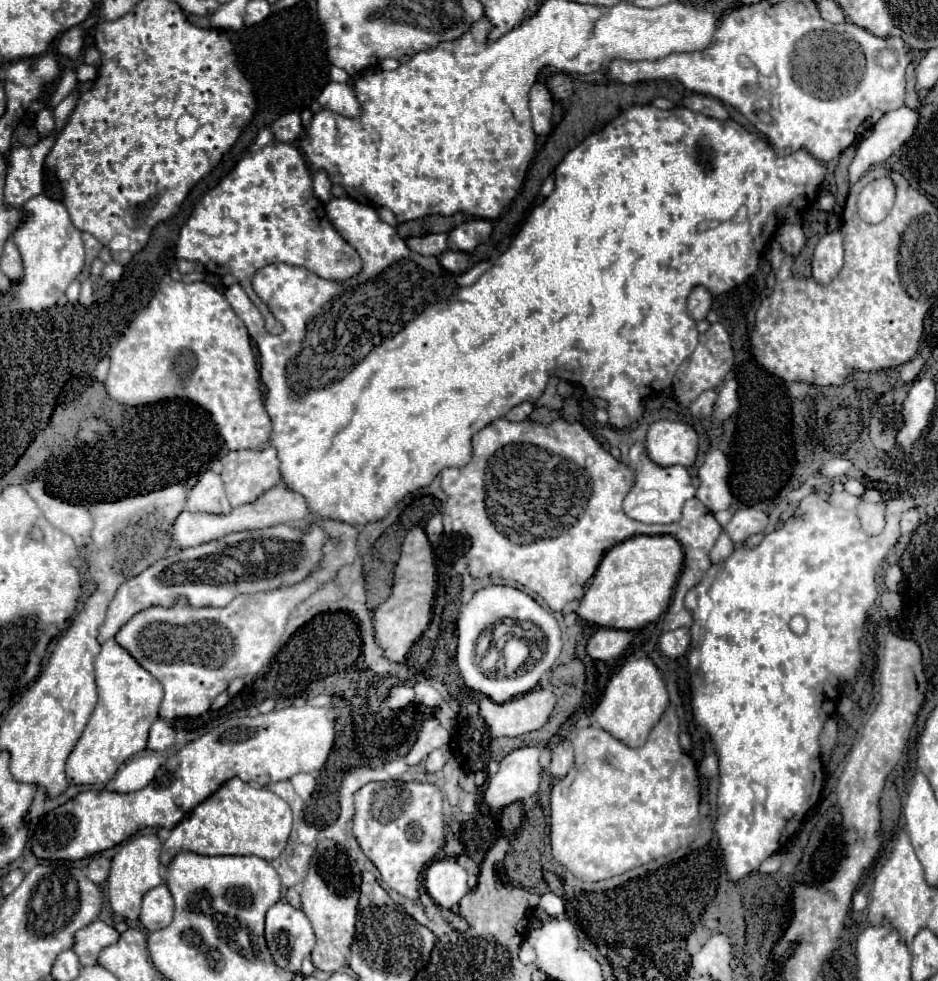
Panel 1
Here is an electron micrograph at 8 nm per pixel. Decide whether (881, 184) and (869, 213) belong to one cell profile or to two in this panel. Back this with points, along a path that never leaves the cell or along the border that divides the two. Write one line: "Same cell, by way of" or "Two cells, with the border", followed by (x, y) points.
Same cell, by way of (876, 199)

